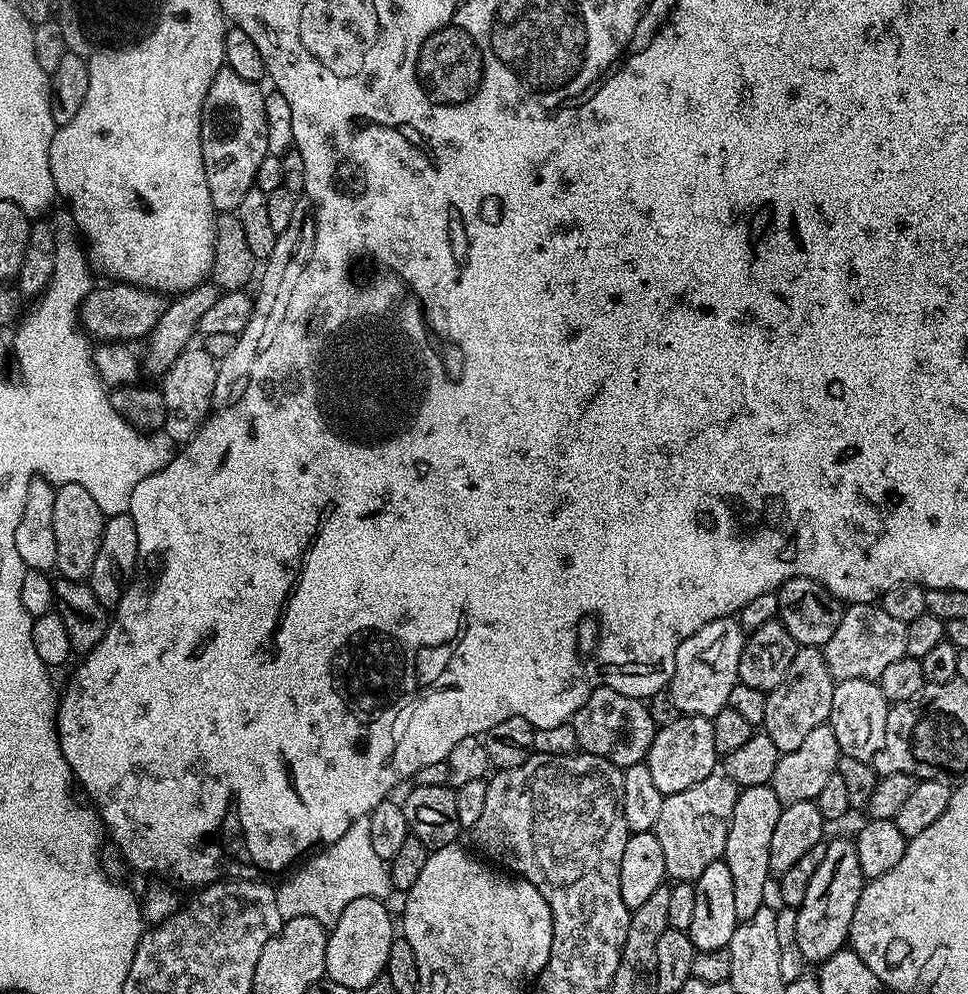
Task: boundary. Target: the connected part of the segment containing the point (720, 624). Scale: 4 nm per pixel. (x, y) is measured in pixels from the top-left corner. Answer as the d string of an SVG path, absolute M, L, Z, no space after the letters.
M723 616L714 622L706 622L702 630L690 634L690 638L678 646L670 691L674 706L678 706L681 714L711 718L728 707L730 690L740 683L738 662L742 658L745 639L746 633L741 630L739 619Z

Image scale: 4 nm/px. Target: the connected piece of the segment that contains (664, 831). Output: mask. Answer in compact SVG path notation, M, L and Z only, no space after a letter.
M713 774L702 778L702 782L681 790L679 794L664 797L662 811L658 813L658 822L654 829L658 843L662 846L662 855L666 857L668 876L676 882L694 882L710 866L710 862L721 859L726 850L726 834L730 826L730 818L734 814L734 802L738 802L740 789L730 777Z

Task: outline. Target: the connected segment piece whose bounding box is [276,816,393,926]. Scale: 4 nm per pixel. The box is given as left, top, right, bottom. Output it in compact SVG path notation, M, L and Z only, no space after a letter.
M367 816L354 821L350 830L338 838L338 842L317 851L312 858L309 864L301 863L291 873L293 876L276 888L278 910L285 920L309 916L319 924L333 926L340 919L342 910L354 899L374 898L384 902L388 900L388 892L393 891L392 880L388 877L389 865L378 858L378 854L374 854L374 846L370 846L370 822Z

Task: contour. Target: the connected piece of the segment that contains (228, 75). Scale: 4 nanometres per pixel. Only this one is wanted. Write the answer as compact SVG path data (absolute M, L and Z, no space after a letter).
M227 66L210 82L204 95L200 137L202 138L202 162L206 170L206 186L210 186L210 202L217 213L236 212L249 199L248 191L253 191L258 166L268 154L266 142L266 110L264 109L265 93L260 92L261 85L254 80L247 80L234 74Z

